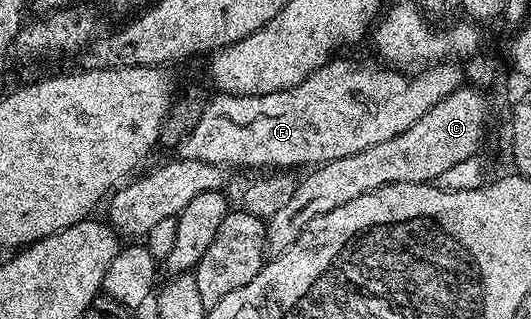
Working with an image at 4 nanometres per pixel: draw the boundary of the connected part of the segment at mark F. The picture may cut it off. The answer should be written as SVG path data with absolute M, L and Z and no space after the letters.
M329 60L328 64L323 65L318 71L314 71L302 83L298 83L286 91L274 91L270 95L250 95L249 97L236 97L232 93L213 96L208 104L204 106L202 119L198 119L194 131L190 131L179 146L179 156L190 161L205 161L211 165L221 167L229 167L228 165L272 165L268 167L292 167L288 165L315 167L325 165L327 161L342 159L346 155L354 155L366 147L374 147L378 143L386 143L386 139L394 139L394 135L406 131L406 127L414 127L414 123L418 123L418 119L422 119L422 115L426 115L426 111L430 111L430 107L434 107L434 103L442 103L442 99L446 99L446 95L450 95L455 89L461 88L463 81L460 80L464 77L463 71L458 66L448 65L456 63L433 63L409 75L399 68L385 67L380 63L375 63L376 65L363 65L360 61L336 60Z

